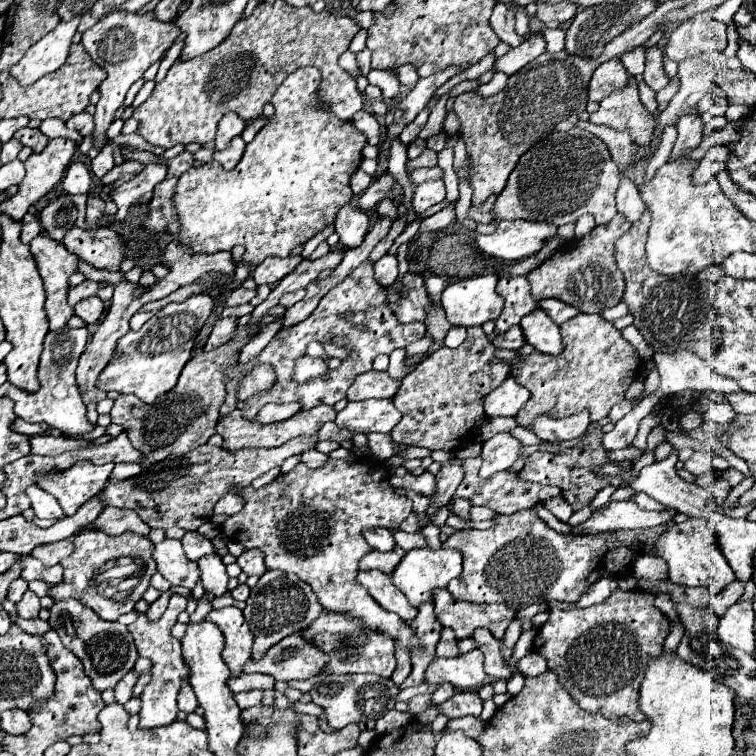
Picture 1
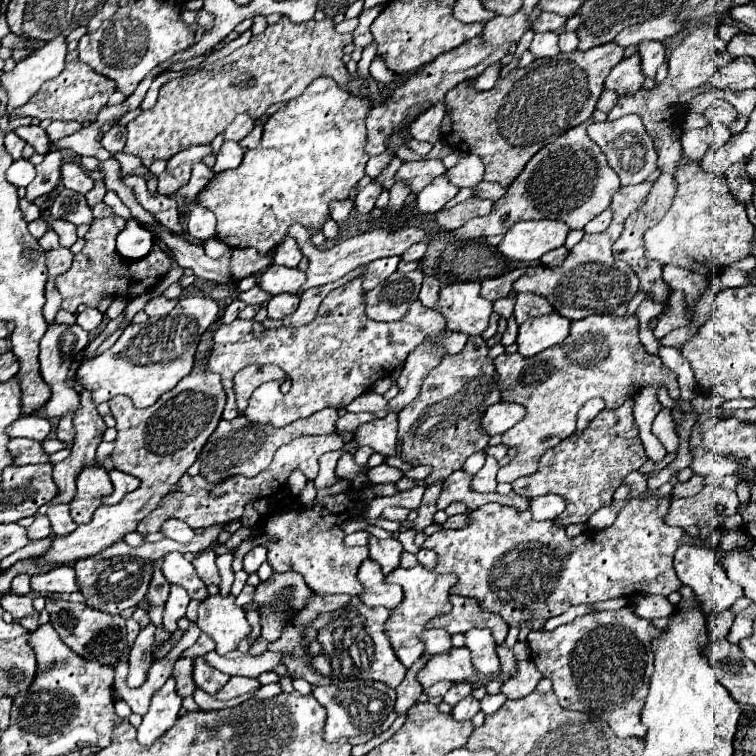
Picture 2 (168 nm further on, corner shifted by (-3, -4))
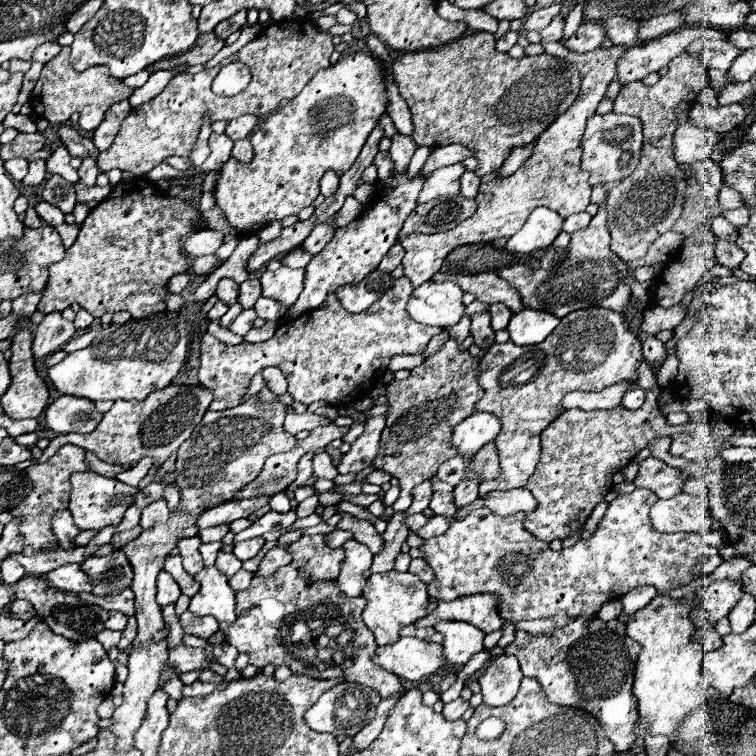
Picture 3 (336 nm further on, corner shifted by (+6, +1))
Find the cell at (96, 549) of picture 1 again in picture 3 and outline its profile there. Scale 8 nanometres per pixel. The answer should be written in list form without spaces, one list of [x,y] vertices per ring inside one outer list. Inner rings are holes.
[[[117,550],[109,556],[93,556],[83,564],[83,572],[93,580],[93,594],[107,596],[117,590],[131,586],[133,570],[123,550]]]

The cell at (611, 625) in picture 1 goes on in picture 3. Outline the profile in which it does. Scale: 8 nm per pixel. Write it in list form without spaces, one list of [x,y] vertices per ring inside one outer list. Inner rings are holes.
[[[577,618],[551,636],[517,630],[515,642],[505,648],[505,654],[517,656],[523,676],[535,678],[553,704],[587,710],[599,720],[613,748],[617,752],[627,752],[639,740],[635,734],[639,710],[631,692],[639,650],[641,646],[627,638],[625,624],[619,620],[603,622],[597,618],[587,624],[587,620]]]

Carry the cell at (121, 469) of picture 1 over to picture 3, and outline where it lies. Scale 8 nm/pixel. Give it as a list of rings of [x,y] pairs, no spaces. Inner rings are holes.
[[[143,458],[135,468],[117,474],[117,480],[125,482],[125,484],[129,484],[129,486],[139,486],[139,482],[147,476],[147,472],[151,470],[151,466],[153,466],[153,460],[151,460],[151,458]]]

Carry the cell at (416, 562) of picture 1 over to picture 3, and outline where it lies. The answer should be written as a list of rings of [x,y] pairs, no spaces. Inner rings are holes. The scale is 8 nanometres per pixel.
[[[397,570],[369,576],[363,598],[367,600],[367,606],[363,610],[363,622],[373,632],[375,642],[379,646],[395,644],[399,640],[399,630],[403,626],[415,624],[419,618],[427,616],[435,608],[435,602],[427,594],[427,584],[409,572],[397,572]]]

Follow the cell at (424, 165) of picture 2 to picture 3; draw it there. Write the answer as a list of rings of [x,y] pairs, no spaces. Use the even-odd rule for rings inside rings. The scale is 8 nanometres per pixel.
[[[449,144],[449,146],[441,146],[441,148],[433,148],[431,156],[427,158],[425,166],[421,168],[421,172],[425,176],[429,176],[431,172],[435,172],[437,168],[443,168],[443,166],[449,166],[449,164],[457,164],[457,162],[463,162],[465,158],[469,156],[475,156],[473,150],[461,146],[461,144]]]

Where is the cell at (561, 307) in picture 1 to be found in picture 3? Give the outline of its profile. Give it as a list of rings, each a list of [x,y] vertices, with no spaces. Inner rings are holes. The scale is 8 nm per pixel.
[[[435,272],[431,280],[433,282],[453,280],[455,284],[461,286],[463,292],[471,292],[479,302],[485,302],[485,304],[503,302],[513,312],[523,310],[521,296],[515,292],[515,288],[511,288],[495,272],[479,272],[479,274],[443,274],[443,272]]]

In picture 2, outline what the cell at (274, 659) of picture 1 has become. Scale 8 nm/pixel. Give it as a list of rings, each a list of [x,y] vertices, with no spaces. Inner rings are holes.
[[[236,649],[234,653],[228,653],[226,657],[218,657],[218,653],[210,651],[210,653],[206,653],[206,661],[214,669],[220,669],[222,673],[228,673],[232,677],[234,675],[258,677],[258,675],[274,671],[278,665],[282,665],[284,653],[266,651],[262,655],[250,655],[250,653],[242,653]]]

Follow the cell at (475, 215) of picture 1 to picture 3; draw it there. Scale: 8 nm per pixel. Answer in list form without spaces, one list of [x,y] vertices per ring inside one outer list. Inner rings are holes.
[[[461,194],[449,196],[449,198],[437,198],[437,200],[425,202],[425,204],[417,204],[417,208],[405,220],[405,224],[399,232],[399,240],[413,232],[437,234],[443,230],[451,230],[465,218],[473,216],[475,210],[477,210],[475,200],[469,200]]]

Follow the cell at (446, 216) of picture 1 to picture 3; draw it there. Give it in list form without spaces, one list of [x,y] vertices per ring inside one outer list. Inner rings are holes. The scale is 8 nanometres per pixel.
[[[395,244],[395,246],[393,246],[389,252],[387,252],[387,256],[381,260],[379,270],[381,270],[381,272],[391,272],[395,266],[399,266],[399,264],[401,264],[403,254],[405,254],[403,246],[401,246],[401,244]]]

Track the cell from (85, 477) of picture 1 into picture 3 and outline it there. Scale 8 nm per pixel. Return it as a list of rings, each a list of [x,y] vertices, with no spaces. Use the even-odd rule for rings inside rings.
[[[95,472],[73,474],[71,486],[73,490],[71,490],[69,512],[73,514],[73,520],[79,526],[79,530],[101,530],[105,526],[119,526],[125,510],[133,504],[133,496],[139,492],[139,488],[131,488],[119,480],[111,480]]]

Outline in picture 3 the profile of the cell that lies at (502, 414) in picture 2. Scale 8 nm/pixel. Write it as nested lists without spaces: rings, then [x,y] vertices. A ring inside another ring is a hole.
[[[475,412],[455,428],[451,446],[463,460],[471,460],[485,444],[495,440],[499,430],[501,422],[495,416],[489,416],[487,412]]]

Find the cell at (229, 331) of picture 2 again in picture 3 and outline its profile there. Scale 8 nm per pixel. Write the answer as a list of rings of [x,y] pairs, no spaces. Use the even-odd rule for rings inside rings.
[[[243,310],[243,312],[235,318],[235,322],[231,324],[231,332],[237,334],[237,336],[245,336],[245,334],[253,328],[253,320],[255,320],[255,318],[257,318],[255,310]]]

